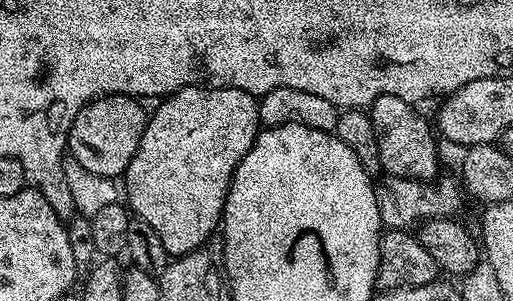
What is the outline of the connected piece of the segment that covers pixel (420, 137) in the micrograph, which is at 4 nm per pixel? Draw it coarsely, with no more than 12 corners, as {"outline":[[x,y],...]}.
{"outline":[[398,95],[372,101],[380,167],[432,183],[440,169],[429,118]]}

